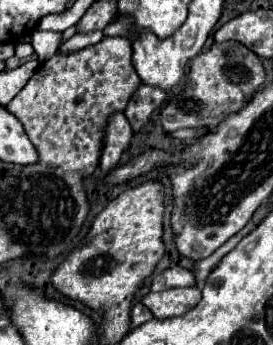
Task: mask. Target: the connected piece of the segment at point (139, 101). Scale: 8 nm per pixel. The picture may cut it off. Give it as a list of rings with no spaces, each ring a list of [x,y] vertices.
[[[141,84],[141,88],[135,92],[135,98],[131,96],[125,116],[133,128],[133,132],[141,132],[141,128],[151,120],[151,114],[165,102],[165,92],[161,88],[151,88],[147,84]]]

